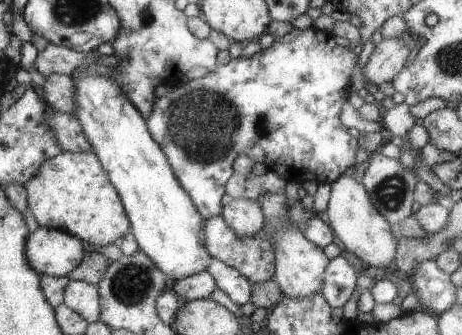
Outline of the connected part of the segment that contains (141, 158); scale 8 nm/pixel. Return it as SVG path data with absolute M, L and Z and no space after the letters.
M87 73L71 75L71 79L75 83L75 119L79 119L83 135L87 137L91 145L90 150L97 155L103 171L107 173L107 179L111 181L111 185L121 197L133 236L140 250L153 259L157 268L167 273L173 282L195 275L197 271L206 271L211 255L207 253L207 247L205 247L203 217L195 209L187 191L179 185L165 153L149 134L145 119L137 107L127 97L125 91L118 87L115 79L101 77L101 75L87 75Z

